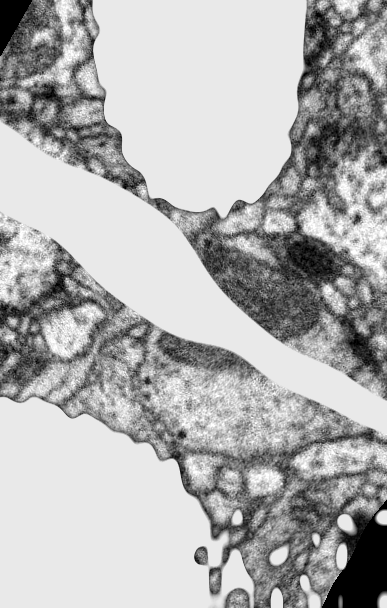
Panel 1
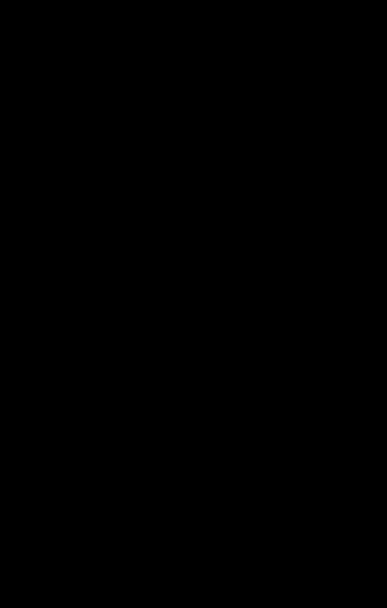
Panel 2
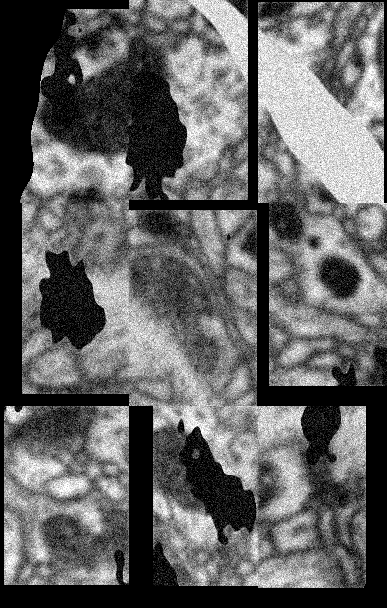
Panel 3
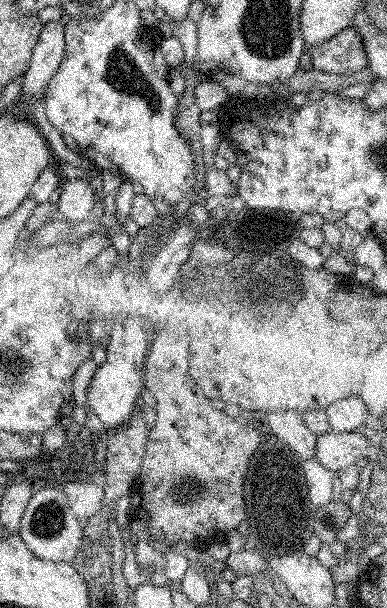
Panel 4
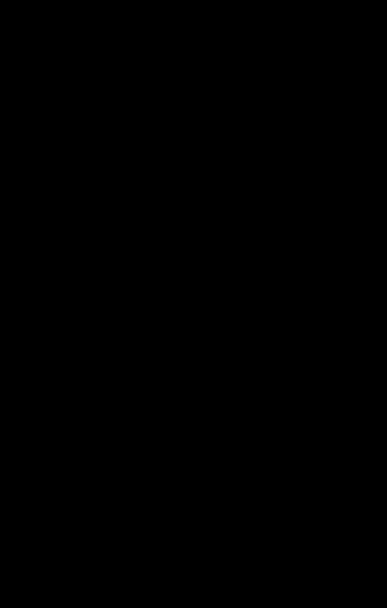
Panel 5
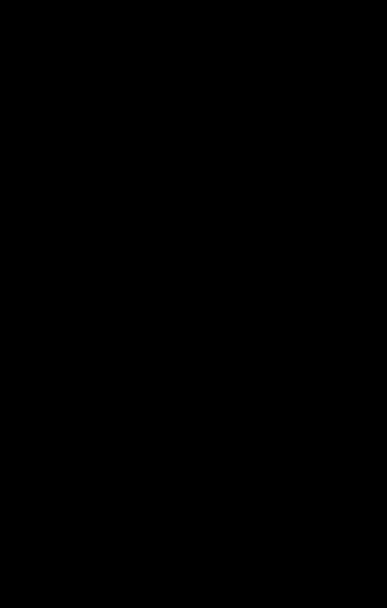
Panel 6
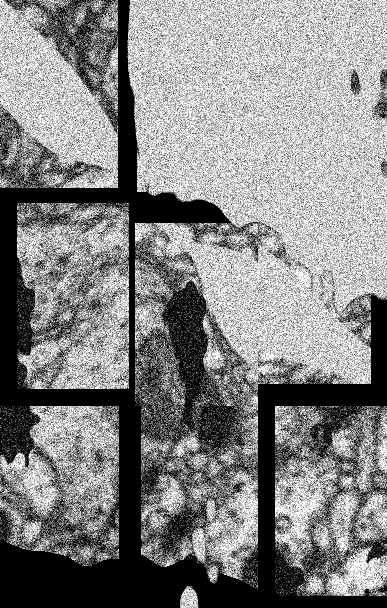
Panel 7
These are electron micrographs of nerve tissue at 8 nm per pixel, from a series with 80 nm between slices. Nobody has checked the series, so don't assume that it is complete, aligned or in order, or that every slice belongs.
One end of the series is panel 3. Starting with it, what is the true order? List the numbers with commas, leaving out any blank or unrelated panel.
3, 1, 4, 7

